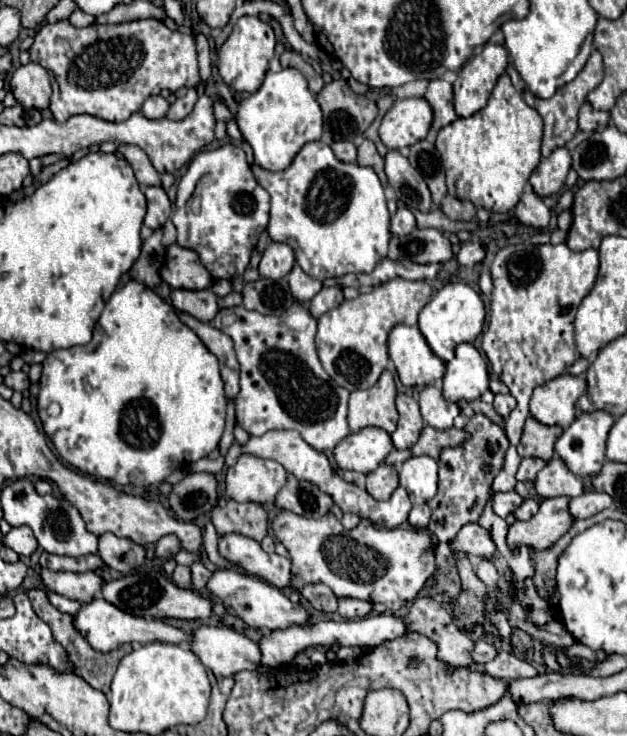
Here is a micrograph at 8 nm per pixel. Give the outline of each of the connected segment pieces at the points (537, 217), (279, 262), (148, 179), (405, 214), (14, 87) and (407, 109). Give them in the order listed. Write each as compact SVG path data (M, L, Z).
M527 184L525 192L523 192L521 200L519 200L519 204L515 206L515 216L525 226L545 228L549 224L549 220L551 220L551 210L545 204L545 200L541 196L537 196L533 192L533 188Z
M271 242L265 248L263 258L259 262L259 274L269 280L279 280L291 272L293 264L295 264L295 256L289 244Z
M119 144L117 152L121 152L125 156L125 160L133 166L139 184L143 184L143 186L159 186L161 184L159 172L153 168L149 156L141 148L131 146L131 144Z
M399 206L395 216L391 218L391 234L393 236L405 236L415 228L415 216L411 214L409 208Z
M29 62L27 66L19 66L11 76L11 92L23 108L49 108L51 98L51 80L41 64Z
M425 98L395 100L393 108L383 116L379 138L389 150L413 146L427 136L431 120L433 114Z

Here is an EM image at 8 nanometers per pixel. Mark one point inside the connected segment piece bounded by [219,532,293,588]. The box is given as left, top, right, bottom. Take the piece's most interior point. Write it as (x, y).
(246, 553)

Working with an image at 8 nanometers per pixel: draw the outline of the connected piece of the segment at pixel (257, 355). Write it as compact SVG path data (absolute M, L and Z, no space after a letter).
M243 306L225 312L217 314L215 326L233 338L241 364L241 392L235 400L237 424L251 436L261 436L269 430L297 430L315 450L331 452L349 434L349 392L333 382L319 362L315 350L317 320L311 320L307 330L297 332L277 316L261 316Z

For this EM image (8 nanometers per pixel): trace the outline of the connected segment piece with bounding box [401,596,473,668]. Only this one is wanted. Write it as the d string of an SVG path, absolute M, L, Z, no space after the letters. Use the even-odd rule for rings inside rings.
M417 596L401 620L407 626L407 632L419 632L437 644L437 660L457 668L473 662L473 640L455 628L447 608L433 598Z

